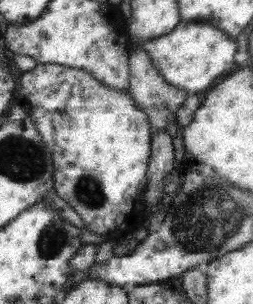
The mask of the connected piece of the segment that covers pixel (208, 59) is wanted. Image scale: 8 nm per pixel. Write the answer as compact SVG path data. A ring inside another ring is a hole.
M181 21L168 34L146 40L141 48L151 56L154 68L158 68L170 84L184 89L187 94L200 94L200 90L208 90L220 74L234 68L236 42L224 33L211 24Z

